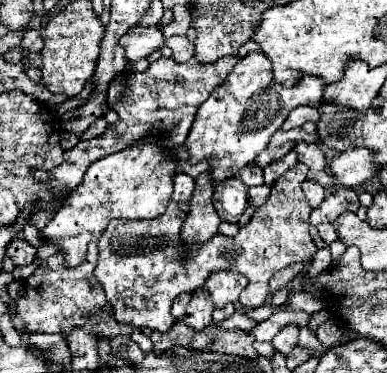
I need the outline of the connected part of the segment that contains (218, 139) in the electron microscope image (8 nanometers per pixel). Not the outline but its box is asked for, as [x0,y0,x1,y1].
[186,51,324,183]

